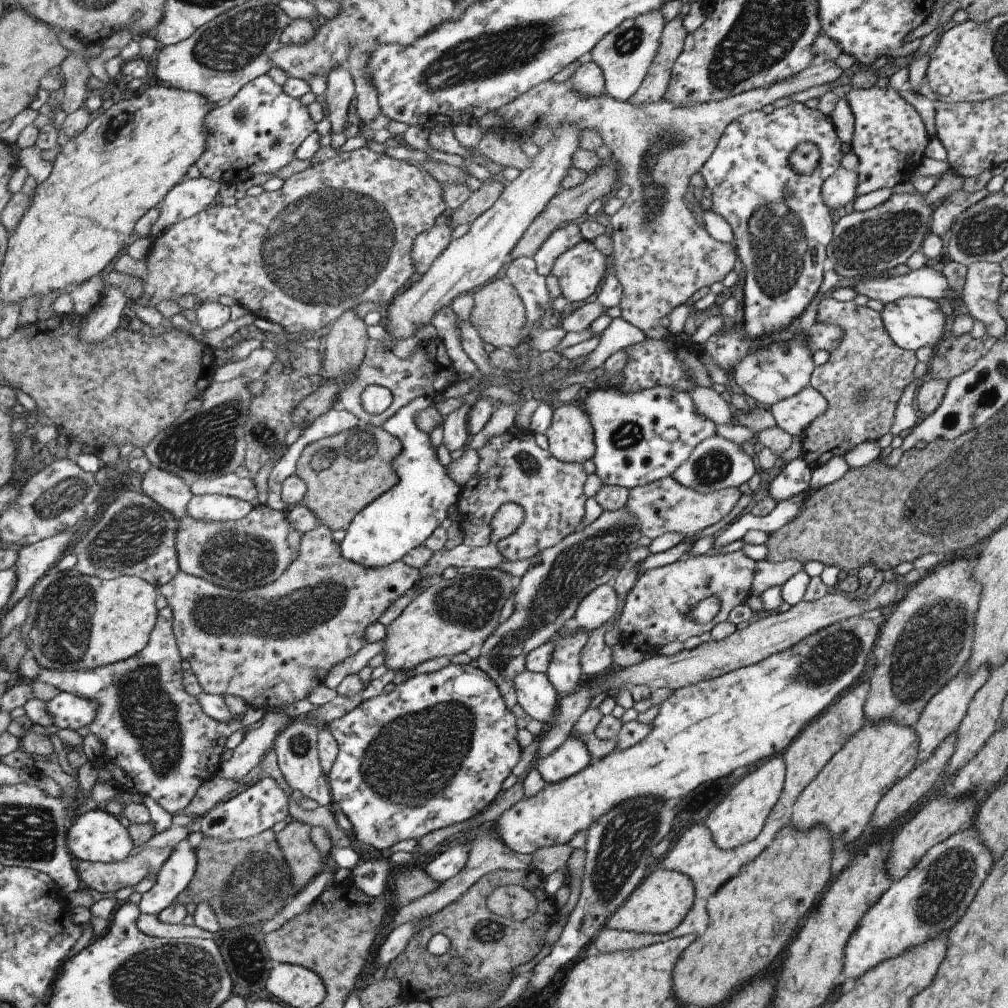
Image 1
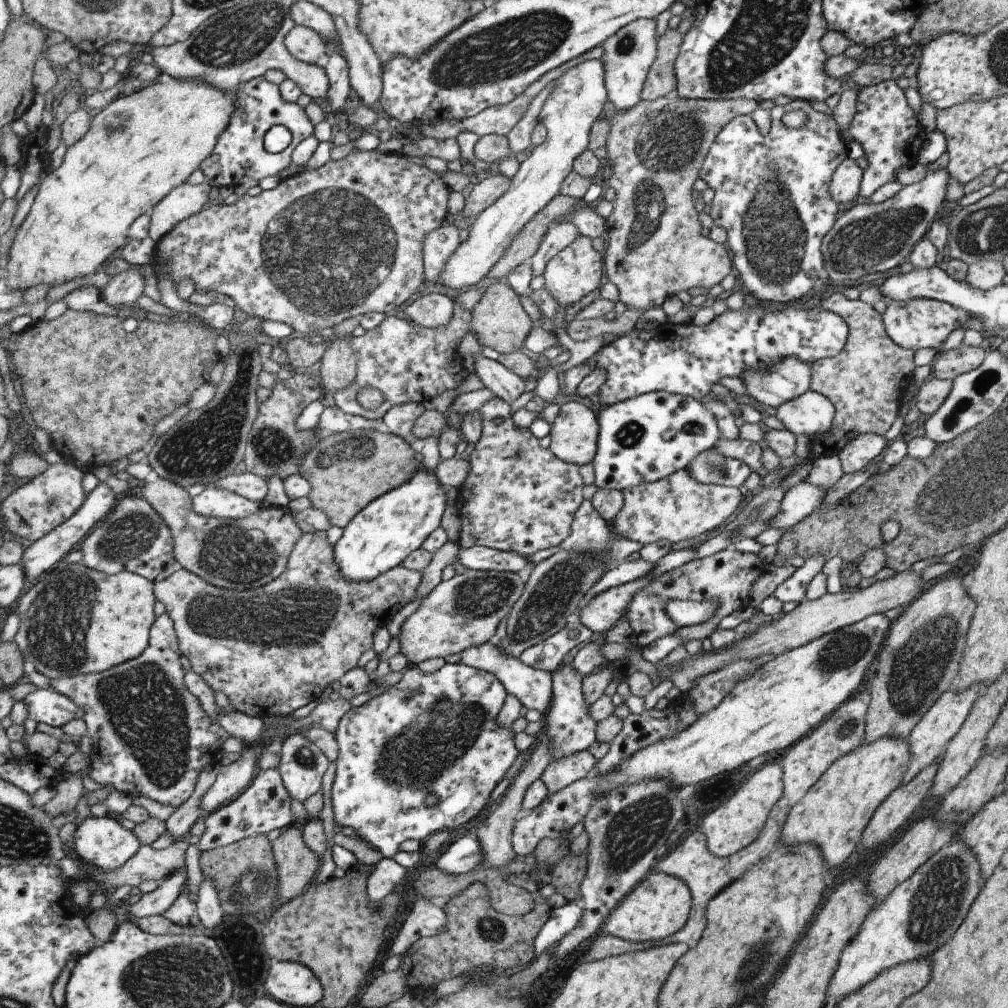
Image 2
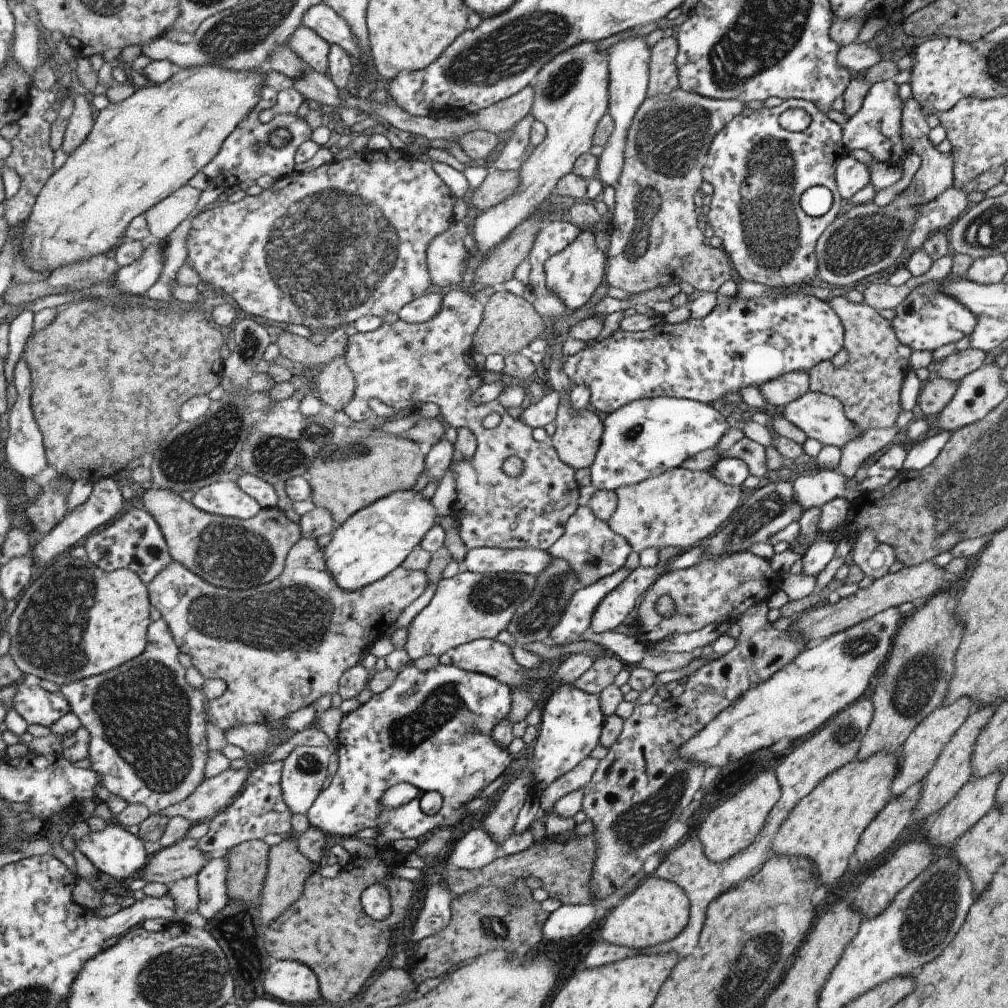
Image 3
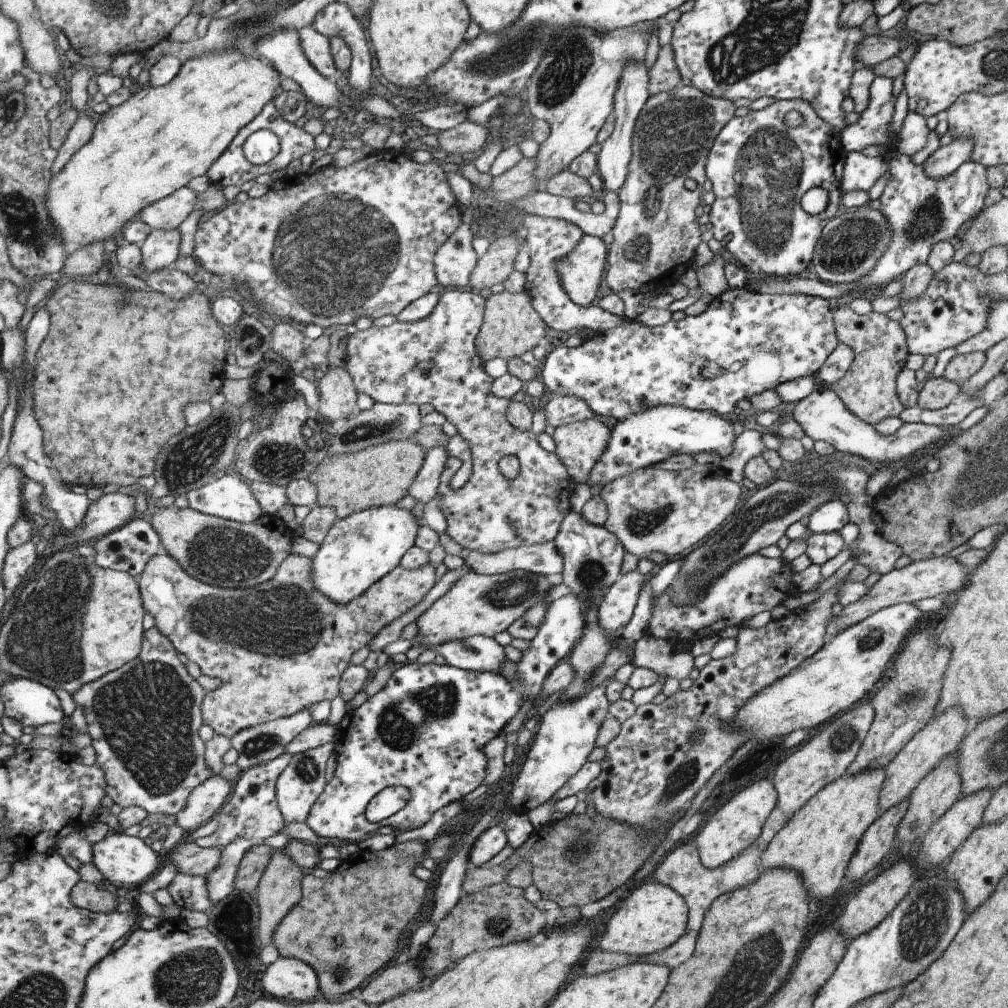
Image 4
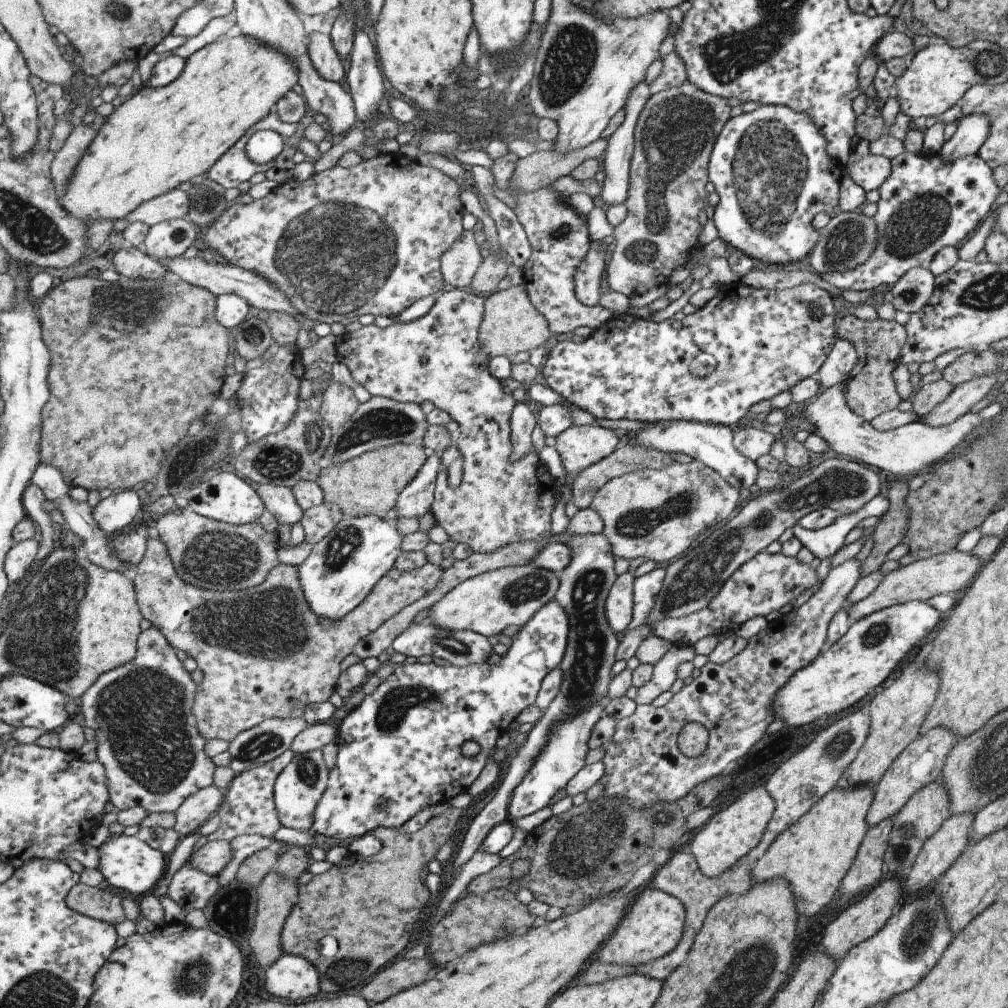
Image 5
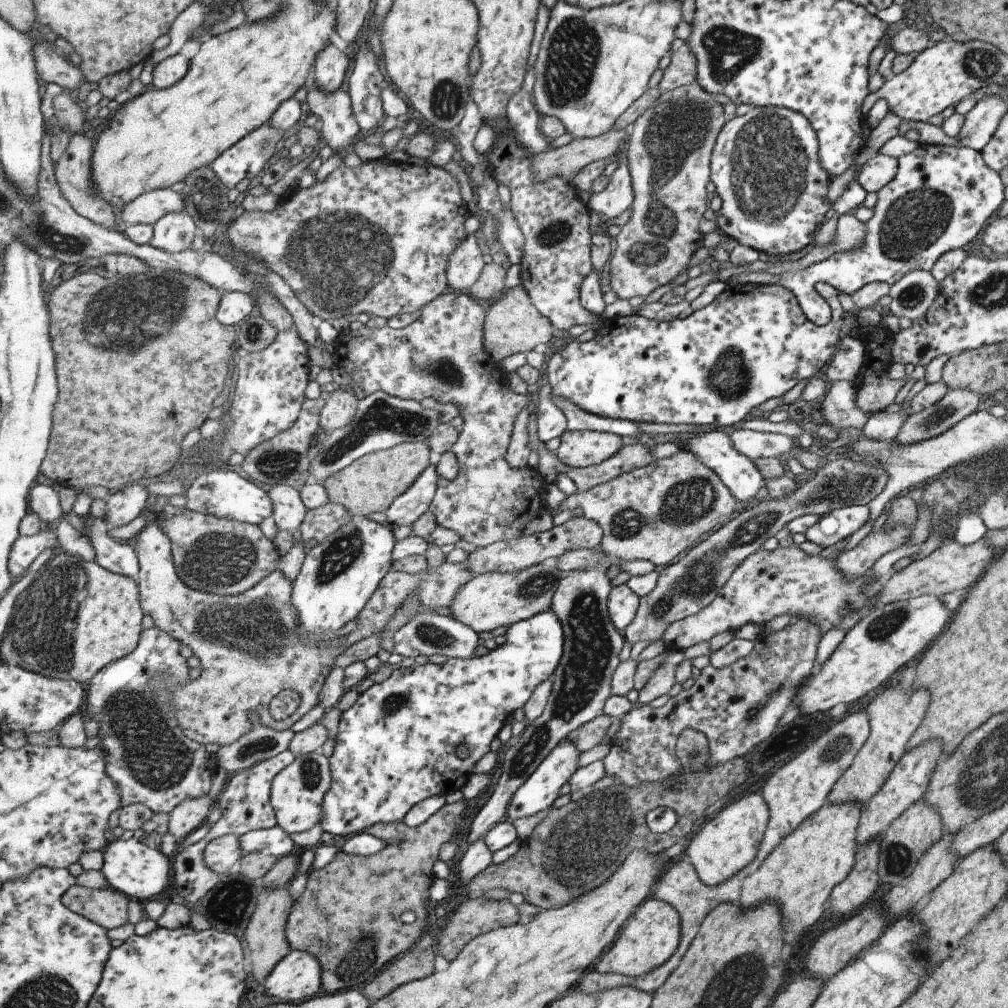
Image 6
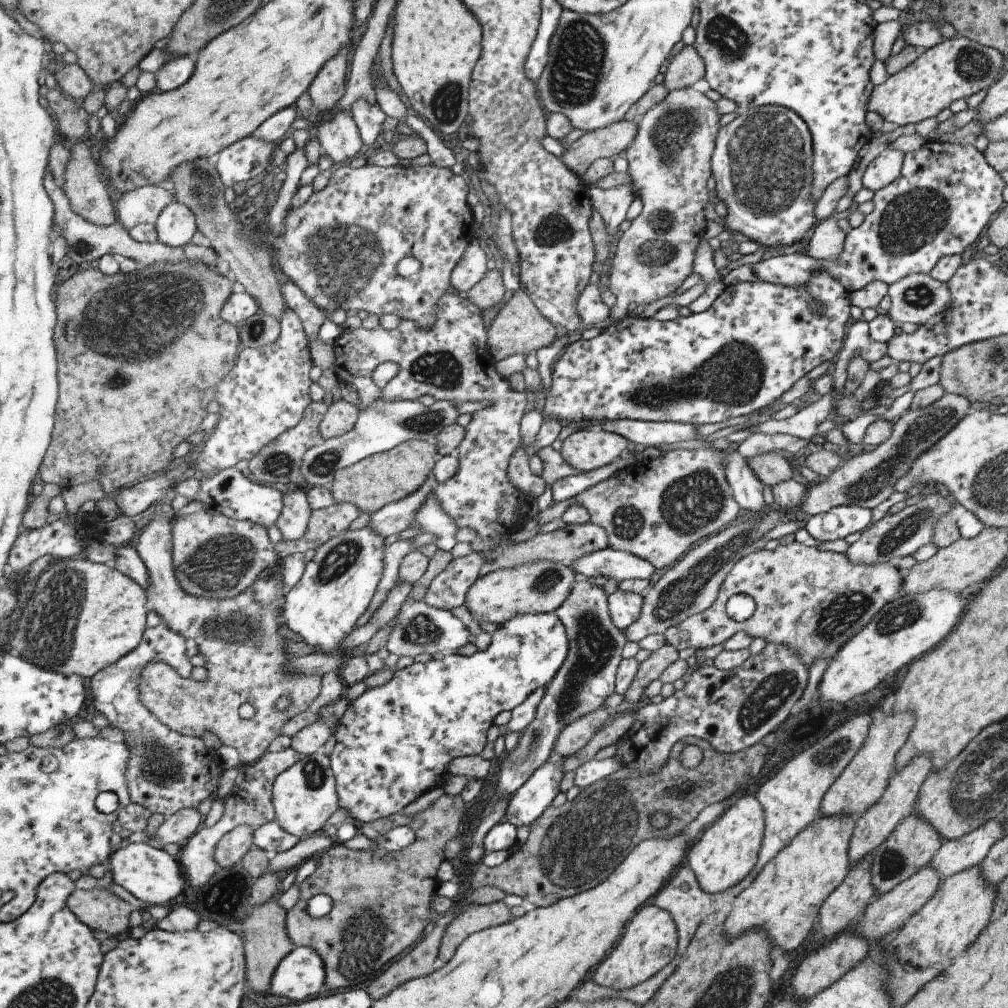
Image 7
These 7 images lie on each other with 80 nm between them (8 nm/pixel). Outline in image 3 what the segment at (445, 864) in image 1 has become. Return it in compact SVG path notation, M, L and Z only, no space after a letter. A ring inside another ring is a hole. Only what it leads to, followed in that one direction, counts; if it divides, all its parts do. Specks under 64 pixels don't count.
M485 828L473 829L460 839L446 861L458 869L483 869L499 858L501 849Z

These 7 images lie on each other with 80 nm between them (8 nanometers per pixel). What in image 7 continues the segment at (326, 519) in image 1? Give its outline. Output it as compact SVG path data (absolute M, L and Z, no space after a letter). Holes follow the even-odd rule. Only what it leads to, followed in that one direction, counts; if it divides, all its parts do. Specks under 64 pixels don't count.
M405 441L390 451L371 455L369 458L356 462L353 466L338 470L329 487L337 503L353 503L361 512L372 515L388 504L418 491L438 463L435 460L437 452L437 444L432 445L429 441Z

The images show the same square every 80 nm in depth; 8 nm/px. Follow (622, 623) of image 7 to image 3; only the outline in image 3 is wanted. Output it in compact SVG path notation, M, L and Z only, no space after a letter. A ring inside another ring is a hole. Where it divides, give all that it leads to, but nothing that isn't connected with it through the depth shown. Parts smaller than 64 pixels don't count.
M658 561L655 566L650 567L636 567L633 569L618 585L615 585L613 590L610 590L595 608L593 614L590 616L589 628L595 632L609 632L613 628L617 628L623 619L639 602L641 594L645 592L655 581L659 575L668 572L670 562Z

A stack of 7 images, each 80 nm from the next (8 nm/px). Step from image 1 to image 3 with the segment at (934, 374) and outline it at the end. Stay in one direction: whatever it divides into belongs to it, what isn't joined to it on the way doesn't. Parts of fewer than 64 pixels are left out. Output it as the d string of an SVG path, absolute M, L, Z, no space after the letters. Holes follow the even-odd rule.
M968 347L952 352L943 360L936 362L932 366L932 374L942 379L958 381L962 376L979 368L984 362L985 353L983 351Z

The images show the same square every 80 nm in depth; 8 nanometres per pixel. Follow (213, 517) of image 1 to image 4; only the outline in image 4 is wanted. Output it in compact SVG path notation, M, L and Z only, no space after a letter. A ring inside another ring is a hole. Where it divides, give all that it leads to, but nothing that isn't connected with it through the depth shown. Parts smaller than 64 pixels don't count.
M234 470L223 474L215 482L192 491L189 506L230 521L255 522L265 514L249 485L239 480Z

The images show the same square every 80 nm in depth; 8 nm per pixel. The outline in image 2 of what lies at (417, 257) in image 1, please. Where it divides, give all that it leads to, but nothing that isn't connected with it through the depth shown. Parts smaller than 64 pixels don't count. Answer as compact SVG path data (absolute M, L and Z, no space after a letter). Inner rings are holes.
M450 221L447 226L441 226L430 232L423 241L424 275L433 283L440 283L440 274L446 267L447 260L460 245L459 229Z

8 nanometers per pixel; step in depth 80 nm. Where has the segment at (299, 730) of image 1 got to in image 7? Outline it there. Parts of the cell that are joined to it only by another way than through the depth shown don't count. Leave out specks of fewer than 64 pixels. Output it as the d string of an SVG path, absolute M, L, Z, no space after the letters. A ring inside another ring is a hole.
M321 752L303 756L291 768L282 772L274 782L272 801L276 821L287 831L305 839L325 826L325 822L341 808L336 776L330 755Z

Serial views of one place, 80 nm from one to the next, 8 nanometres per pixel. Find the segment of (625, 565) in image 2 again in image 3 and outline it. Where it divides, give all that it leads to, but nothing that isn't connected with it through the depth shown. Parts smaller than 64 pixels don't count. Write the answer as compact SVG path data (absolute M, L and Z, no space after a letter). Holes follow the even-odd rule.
M623 566L607 576L598 578L590 585L577 589L548 635L552 640L552 646L576 641L576 637L587 627L589 628L590 616L602 598L630 572L629 568Z

